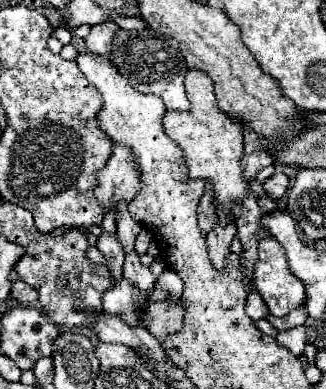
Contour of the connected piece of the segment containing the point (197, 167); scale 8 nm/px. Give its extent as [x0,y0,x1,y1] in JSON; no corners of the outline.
[162,70,250,224]

